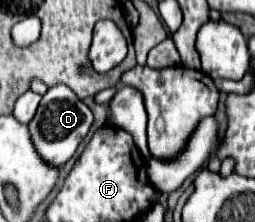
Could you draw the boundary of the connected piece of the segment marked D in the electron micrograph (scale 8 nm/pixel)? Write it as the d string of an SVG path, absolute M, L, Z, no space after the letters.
M58 84L42 96L36 116L32 118L28 128L32 134L32 142L38 148L38 154L42 154L42 158L46 162L50 162L52 166L62 166L74 156L74 152L82 144L82 140L88 136L92 122L94 122L94 116L90 112L90 108L68 86Z

